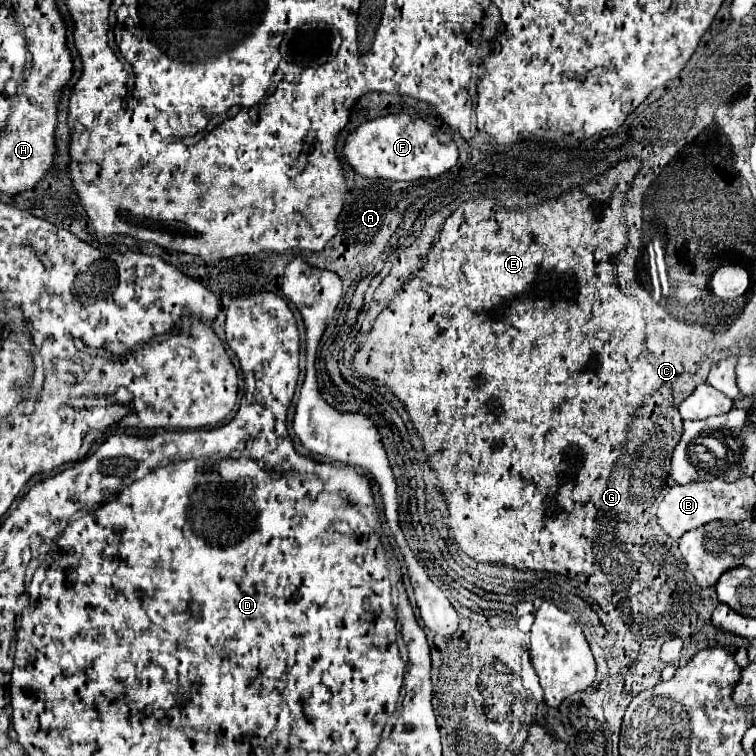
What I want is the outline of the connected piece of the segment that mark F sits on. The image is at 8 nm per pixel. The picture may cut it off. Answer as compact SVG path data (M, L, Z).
M390 114L368 120L352 130L342 148L346 164L364 178L390 178L412 182L420 178L436 178L449 171L458 162L458 146L452 136L438 136L438 128L408 114Z

